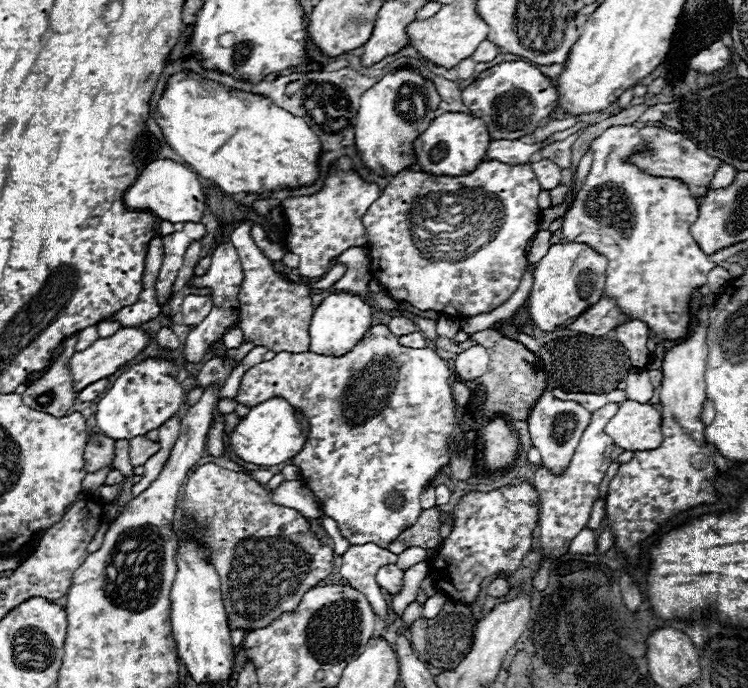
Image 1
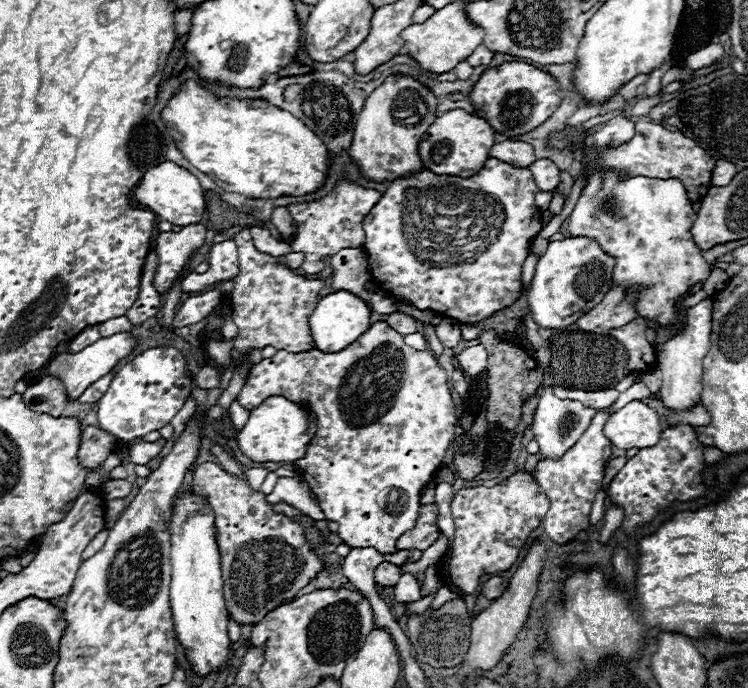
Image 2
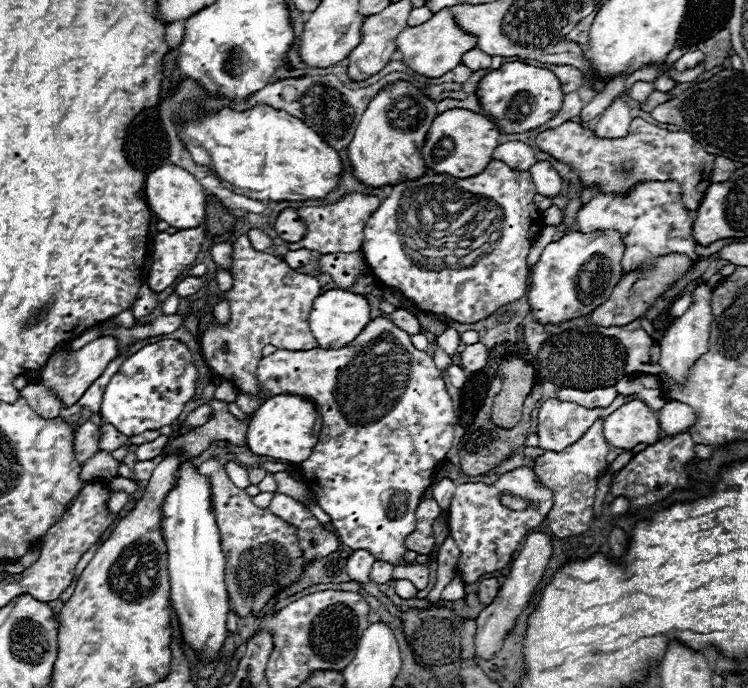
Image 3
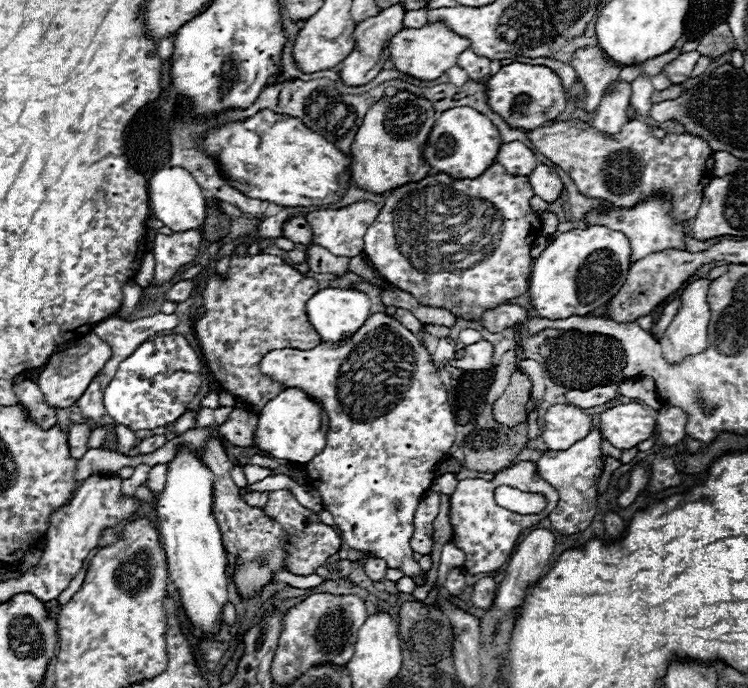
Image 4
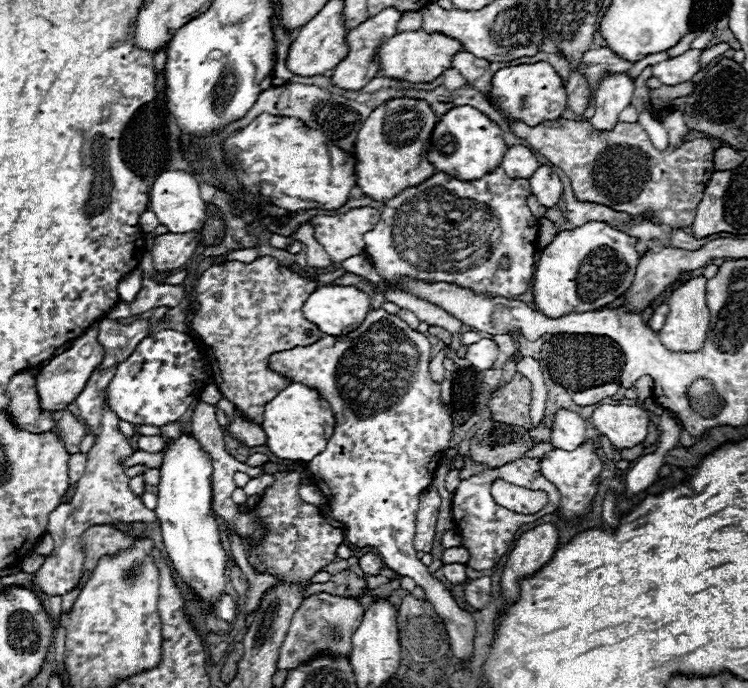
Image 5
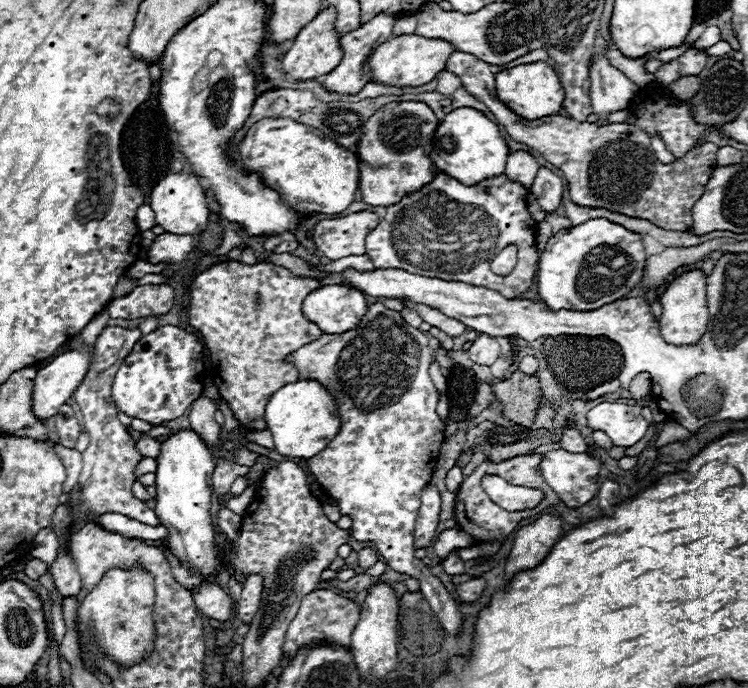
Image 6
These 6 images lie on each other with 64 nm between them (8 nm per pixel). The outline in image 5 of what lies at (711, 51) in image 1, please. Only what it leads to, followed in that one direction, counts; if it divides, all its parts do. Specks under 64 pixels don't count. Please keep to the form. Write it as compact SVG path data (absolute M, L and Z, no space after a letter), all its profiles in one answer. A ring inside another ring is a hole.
M688 50L688 52L684 52L678 58L664 60L660 64L652 66L654 76L660 78L660 82L666 84L666 86L674 86L674 84L686 82L698 72L700 54L702 54L702 50Z

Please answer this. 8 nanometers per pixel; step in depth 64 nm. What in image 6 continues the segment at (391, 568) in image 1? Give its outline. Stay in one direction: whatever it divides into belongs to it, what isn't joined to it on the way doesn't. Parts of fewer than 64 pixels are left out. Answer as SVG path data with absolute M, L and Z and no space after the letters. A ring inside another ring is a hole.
M364 548L364 550L358 552L358 564L360 564L360 568L364 568L364 570L372 568L378 560L380 560L380 556L378 556L378 552L372 550L372 548Z

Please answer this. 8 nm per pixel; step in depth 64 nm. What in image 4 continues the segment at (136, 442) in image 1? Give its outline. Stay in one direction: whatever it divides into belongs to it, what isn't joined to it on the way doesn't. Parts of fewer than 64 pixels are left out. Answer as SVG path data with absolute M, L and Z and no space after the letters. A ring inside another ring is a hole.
M166 436L146 438L146 440L142 440L142 442L138 444L138 452L140 452L140 454L152 454L152 452L156 452L160 446L164 446L164 442L166 442Z

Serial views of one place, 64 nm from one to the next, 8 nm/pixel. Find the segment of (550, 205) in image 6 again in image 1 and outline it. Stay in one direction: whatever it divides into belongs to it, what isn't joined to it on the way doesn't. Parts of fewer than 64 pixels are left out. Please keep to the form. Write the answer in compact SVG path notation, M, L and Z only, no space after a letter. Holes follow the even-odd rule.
M540 160L532 164L532 170L538 178L538 184L542 186L542 190L552 190L560 184L560 166L554 164L552 160Z

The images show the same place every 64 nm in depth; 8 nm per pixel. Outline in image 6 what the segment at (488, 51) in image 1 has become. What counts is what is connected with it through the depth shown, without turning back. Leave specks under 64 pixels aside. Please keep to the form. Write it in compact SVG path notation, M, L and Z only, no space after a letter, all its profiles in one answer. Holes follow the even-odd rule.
M456 50L448 58L446 70L460 76L462 86L490 108L510 138L540 152L564 172L572 202L644 218L664 230L690 230L692 208L704 194L704 186L716 168L716 144L704 142L688 150L682 158L676 158L672 164L662 164L650 146L650 136L634 124L596 126L564 116L546 116L530 122L518 118L496 98L494 74L490 72L488 62Z

